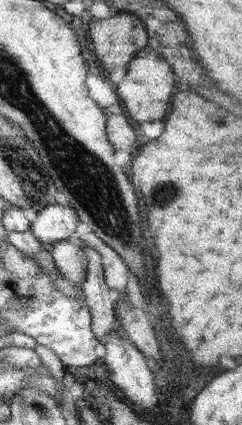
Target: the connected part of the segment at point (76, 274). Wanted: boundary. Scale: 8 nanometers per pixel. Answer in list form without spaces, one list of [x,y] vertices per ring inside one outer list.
[[[71,240],[58,241],[53,246],[53,260],[63,279],[82,284],[89,269],[89,258],[80,244]]]

